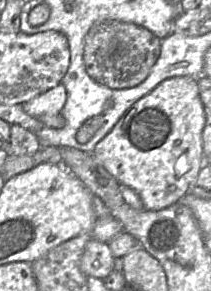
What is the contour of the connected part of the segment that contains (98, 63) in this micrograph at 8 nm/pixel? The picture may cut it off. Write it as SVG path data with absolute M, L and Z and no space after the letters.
M104 20L94 24L85 36L83 60L86 72L98 84L111 89L130 89L149 75L161 51L162 40L133 23Z

